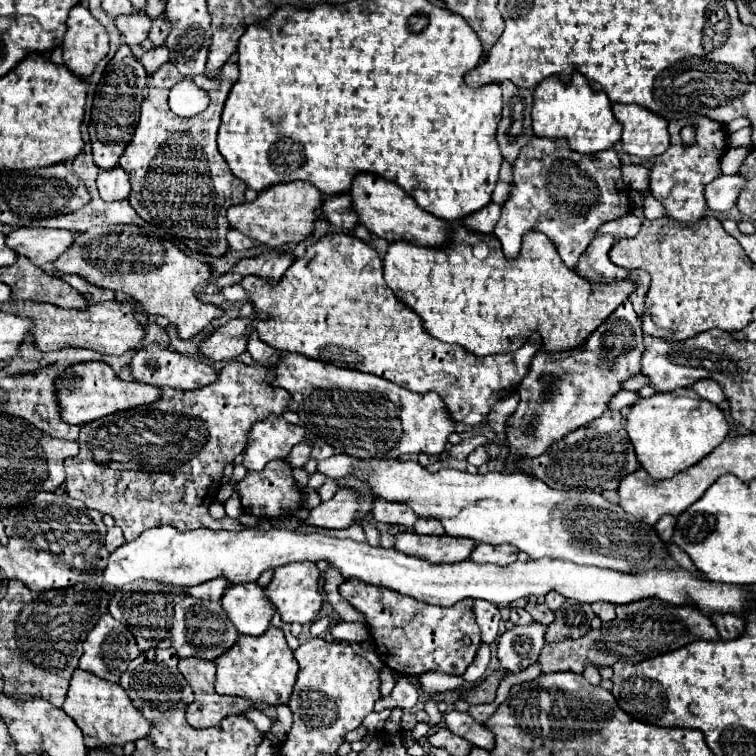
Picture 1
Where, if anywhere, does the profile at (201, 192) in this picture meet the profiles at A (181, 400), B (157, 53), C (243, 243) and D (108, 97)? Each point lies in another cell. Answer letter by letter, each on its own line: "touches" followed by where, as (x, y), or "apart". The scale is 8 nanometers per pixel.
A: apart
B: touches (159, 67)
C: touches (227, 239)
D: touches (135, 125)

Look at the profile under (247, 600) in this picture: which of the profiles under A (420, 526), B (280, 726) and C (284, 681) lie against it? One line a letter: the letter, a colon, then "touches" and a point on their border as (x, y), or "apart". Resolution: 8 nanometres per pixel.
A: apart
B: apart
C: touches (255, 635)

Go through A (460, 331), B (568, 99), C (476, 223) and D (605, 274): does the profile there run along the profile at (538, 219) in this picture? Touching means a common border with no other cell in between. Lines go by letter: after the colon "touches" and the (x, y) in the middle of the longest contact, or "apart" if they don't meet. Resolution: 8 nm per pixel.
A: touches (521, 247)
B: touches (570, 147)
C: touches (498, 219)
D: touches (584, 251)

